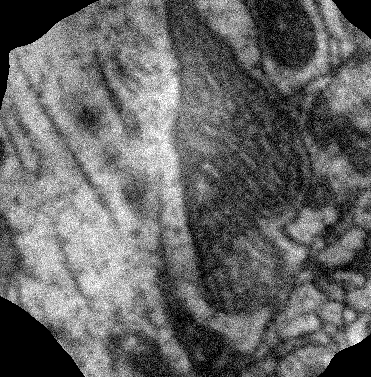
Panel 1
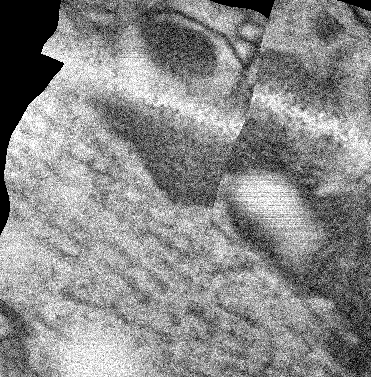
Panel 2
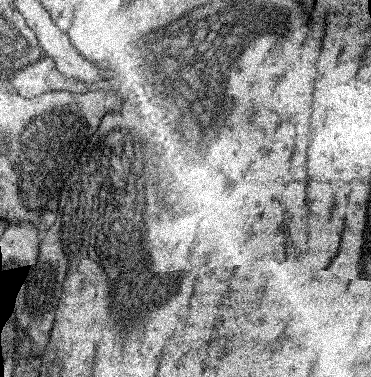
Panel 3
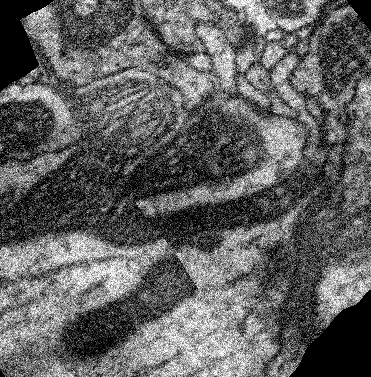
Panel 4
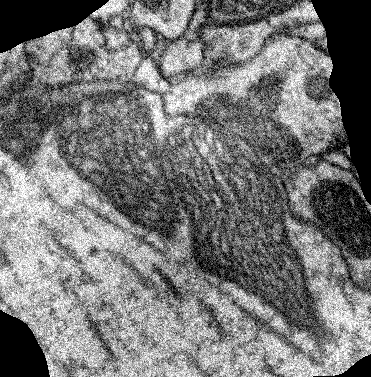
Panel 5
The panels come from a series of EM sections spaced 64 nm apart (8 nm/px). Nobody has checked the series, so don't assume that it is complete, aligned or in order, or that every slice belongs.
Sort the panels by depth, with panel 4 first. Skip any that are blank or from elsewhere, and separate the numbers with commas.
4, 1, 5, 2, 3

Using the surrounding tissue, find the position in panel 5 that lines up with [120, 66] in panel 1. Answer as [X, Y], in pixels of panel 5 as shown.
[232, 348]

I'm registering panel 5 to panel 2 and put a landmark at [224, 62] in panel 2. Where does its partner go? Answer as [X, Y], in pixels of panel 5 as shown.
[326, 175]

